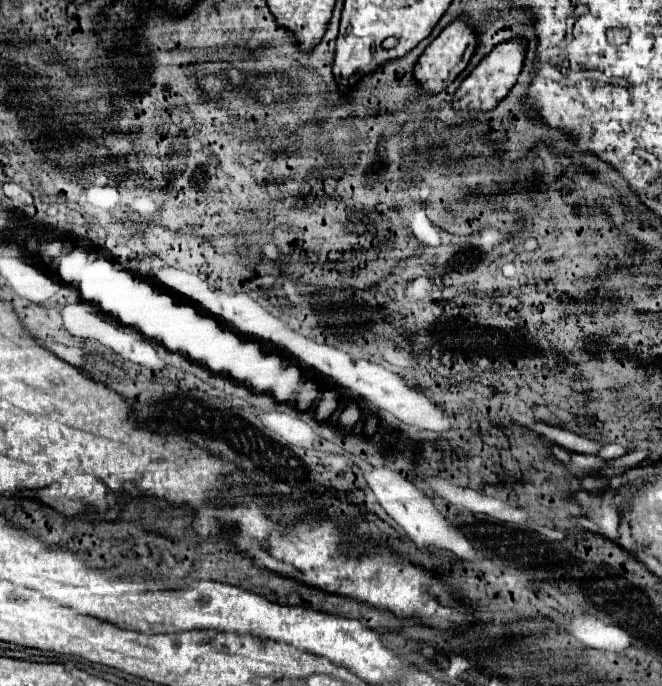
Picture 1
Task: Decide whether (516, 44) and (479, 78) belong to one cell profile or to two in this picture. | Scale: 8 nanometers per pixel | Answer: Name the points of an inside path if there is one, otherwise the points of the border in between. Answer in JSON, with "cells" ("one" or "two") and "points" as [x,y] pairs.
{"cells":"one","points":[[497,64]]}

